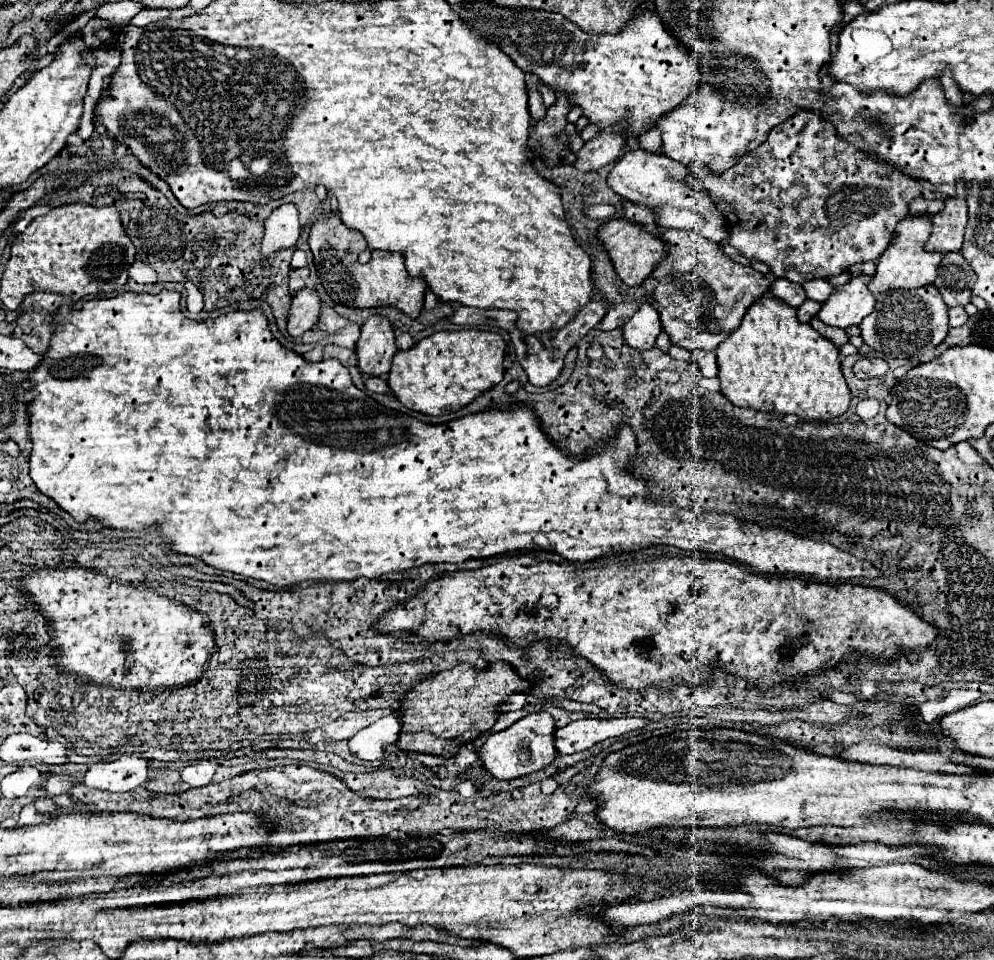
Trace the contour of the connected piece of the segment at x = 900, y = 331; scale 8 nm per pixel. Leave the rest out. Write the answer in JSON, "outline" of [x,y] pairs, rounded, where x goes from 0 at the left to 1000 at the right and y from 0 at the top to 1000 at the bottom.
{"outline":[[[940,297],[926,301],[899,301],[881,307],[879,324],[865,336],[869,357],[893,372],[915,374],[926,372],[932,364],[944,361],[954,349],[954,320]]]}

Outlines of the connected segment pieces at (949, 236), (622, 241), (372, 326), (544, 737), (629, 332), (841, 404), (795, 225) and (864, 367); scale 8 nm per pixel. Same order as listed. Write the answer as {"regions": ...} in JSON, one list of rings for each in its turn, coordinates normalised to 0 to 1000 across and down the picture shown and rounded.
{"regions":[[[[962,193],[962,205],[950,209],[950,220],[938,226],[938,243],[930,255],[930,261],[966,261],[970,239],[974,232],[974,214],[972,214],[972,193]]],[[[616,228],[610,230],[604,241],[600,243],[602,251],[608,255],[608,261],[612,264],[618,284],[632,297],[632,299],[642,299],[646,293],[658,282],[658,278],[668,270],[670,266],[670,255],[664,251],[660,245],[656,245],[650,236],[634,232],[630,228]]],[[[374,328],[364,339],[362,353],[358,355],[358,374],[362,386],[374,393],[388,391],[394,382],[394,372],[400,366],[396,353],[398,351],[392,334],[384,328]]],[[[533,743],[527,749],[519,751],[515,757],[503,761],[501,766],[493,766],[491,772],[483,780],[483,791],[487,793],[487,801],[497,811],[519,811],[533,805],[539,805],[551,799],[561,786],[557,778],[557,761],[559,753],[553,743]]],[[[648,316],[634,334],[628,336],[628,355],[638,364],[654,364],[660,357],[660,351],[666,347],[662,324],[656,316]]],[[[769,309],[751,324],[744,341],[720,364],[720,372],[722,395],[726,399],[724,409],[742,424],[785,432],[799,430],[811,439],[833,439],[851,430],[855,422],[855,405],[847,393],[845,368],[841,359],[833,357],[833,353],[813,341],[813,336],[805,336],[801,332],[801,322],[785,316],[779,309]]],[[[809,114],[779,132],[763,155],[748,161],[730,180],[716,182],[710,174],[698,174],[698,180],[704,182],[708,199],[734,232],[734,255],[751,270],[773,274],[781,289],[805,297],[813,291],[845,286],[859,274],[881,272],[895,255],[903,230],[913,224],[913,211],[928,199],[922,186],[843,145],[841,132],[833,124]]],[[[869,372],[859,378],[859,391],[863,395],[877,395],[877,393],[887,393],[893,386],[893,378],[883,372]]]]}

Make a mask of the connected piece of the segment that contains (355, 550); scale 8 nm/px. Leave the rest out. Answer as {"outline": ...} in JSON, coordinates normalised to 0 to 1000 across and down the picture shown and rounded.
{"outline":[[[161,303],[159,307],[151,307],[151,305],[123,305],[123,307],[117,307],[117,309],[111,309],[111,311],[93,311],[93,314],[87,314],[87,316],[82,318],[82,322],[80,322],[80,324],[74,324],[74,322],[70,322],[70,320],[66,320],[66,318],[64,318],[64,320],[60,320],[60,322],[58,322],[58,326],[56,326],[56,341],[54,341],[54,347],[52,347],[52,353],[50,353],[50,364],[46,366],[46,370],[42,372],[42,376],[38,378],[38,382],[34,384],[34,389],[30,389],[30,399],[32,399],[32,403],[30,403],[30,405],[36,405],[36,407],[38,407],[38,411],[36,411],[36,414],[30,418],[30,422],[28,422],[28,434],[30,434],[30,459],[32,459],[30,497],[32,497],[32,501],[36,503],[36,507],[38,507],[38,511],[40,511],[40,514],[44,514],[44,516],[48,516],[52,522],[56,522],[56,524],[58,524],[58,528],[62,528],[64,532],[68,532],[68,534],[70,534],[78,545],[85,545],[89,539],[95,539],[97,543],[101,543],[101,547],[111,549],[111,551],[121,551],[121,553],[143,553],[145,549],[159,547],[159,549],[161,549],[161,555],[163,555],[165,566],[167,566],[167,568],[169,568],[177,578],[193,578],[193,580],[199,580],[201,584],[205,584],[207,589],[211,589],[211,591],[215,591],[215,593],[229,595],[229,597],[237,597],[237,599],[245,599],[245,601],[254,601],[254,603],[264,603],[264,605],[270,605],[270,607],[280,609],[280,611],[298,609],[298,607],[304,607],[304,605],[330,605],[330,607],[340,607],[340,605],[358,605],[360,601],[378,603],[378,601],[382,601],[382,599],[386,599],[386,597],[392,597],[392,595],[408,595],[408,593],[423,591],[423,589],[429,589],[429,586],[467,586],[467,584],[471,584],[471,582],[491,582],[491,580],[507,578],[507,576],[515,576],[515,574],[521,574],[521,572],[547,572],[547,574],[561,576],[561,578],[565,578],[565,580],[567,580],[567,582],[571,582],[571,584],[584,584],[584,586],[590,586],[590,584],[598,584],[598,582],[604,582],[604,580],[614,580],[614,578],[620,578],[620,576],[648,574],[648,572],[652,572],[654,568],[676,568],[676,570],[682,570],[682,572],[688,572],[688,574],[724,576],[724,578],[728,578],[728,580],[732,580],[732,582],[740,582],[740,584],[742,584],[742,586],[746,586],[746,589],[755,589],[761,597],[771,597],[771,599],[779,599],[779,597],[799,597],[799,599],[801,599],[801,597],[803,597],[803,599],[819,599],[819,601],[821,601],[821,603],[825,603],[825,605],[831,605],[833,601],[837,601],[837,603],[859,603],[859,601],[883,601],[883,599],[885,599],[885,595],[883,595],[879,589],[875,589],[873,584],[865,584],[865,582],[861,582],[859,578],[855,578],[855,576],[851,576],[851,574],[847,574],[847,572],[841,572],[841,570],[839,570],[839,568],[835,568],[835,566],[823,566],[823,564],[817,564],[817,561],[809,561],[809,559],[797,557],[797,555],[793,555],[793,553],[789,553],[789,551],[783,551],[783,549],[767,551],[767,549],[763,549],[763,547],[759,547],[759,545],[748,545],[748,543],[744,543],[744,541],[740,541],[740,539],[736,539],[736,536],[724,536],[724,534],[712,534],[712,532],[708,532],[708,534],[700,536],[700,534],[698,534],[698,532],[694,532],[694,530],[682,530],[680,526],[668,526],[668,524],[658,524],[658,522],[654,522],[654,520],[652,520],[652,503],[650,503],[650,501],[646,501],[646,499],[636,497],[636,493],[632,491],[632,476],[634,476],[634,474],[638,474],[638,470],[640,470],[640,455],[638,455],[638,451],[636,451],[636,447],[634,447],[634,445],[626,445],[626,447],[624,447],[624,451],[620,453],[620,457],[616,457],[616,459],[614,459],[614,461],[610,461],[610,464],[602,464],[602,466],[598,468],[598,472],[596,472],[596,474],[592,474],[590,478],[579,478],[579,476],[571,476],[567,470],[563,470],[563,468],[561,468],[561,466],[559,466],[559,464],[557,464],[557,461],[555,461],[555,459],[553,459],[553,457],[543,449],[543,441],[541,441],[539,432],[535,432],[535,426],[533,426],[533,424],[515,424],[513,428],[493,426],[493,428],[487,428],[487,430],[481,430],[481,432],[471,432],[471,434],[465,434],[465,436],[453,439],[453,441],[449,441],[449,443],[429,443],[429,441],[425,441],[425,439],[421,439],[421,436],[416,436],[416,434],[412,434],[412,432],[404,432],[404,430],[396,430],[396,428],[392,428],[392,426],[380,424],[380,420],[378,420],[374,414],[370,414],[366,407],[362,407],[362,405],[358,405],[358,403],[356,403],[356,399],[354,399],[354,395],[352,395],[350,384],[348,384],[344,378],[340,378],[338,374],[312,378],[312,376],[308,376],[306,372],[298,370],[296,366],[286,364],[286,361],[284,361],[276,351],[274,351],[274,347],[272,347],[272,343],[270,343],[270,334],[268,334],[268,330],[266,330],[266,326],[264,326],[262,322],[256,322],[256,324],[233,324],[233,326],[221,328],[219,332],[199,336],[199,334],[187,332],[187,330],[183,328],[183,324],[181,324],[179,316],[181,316],[181,305],[177,305],[177,303]]]}

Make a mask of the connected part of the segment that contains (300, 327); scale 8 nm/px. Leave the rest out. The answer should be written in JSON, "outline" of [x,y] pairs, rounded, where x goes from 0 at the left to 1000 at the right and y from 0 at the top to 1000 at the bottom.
{"outline":[[[304,301],[294,309],[294,320],[290,328],[290,347],[294,351],[304,349],[306,345],[312,345],[322,328],[322,309],[314,301]]]}

